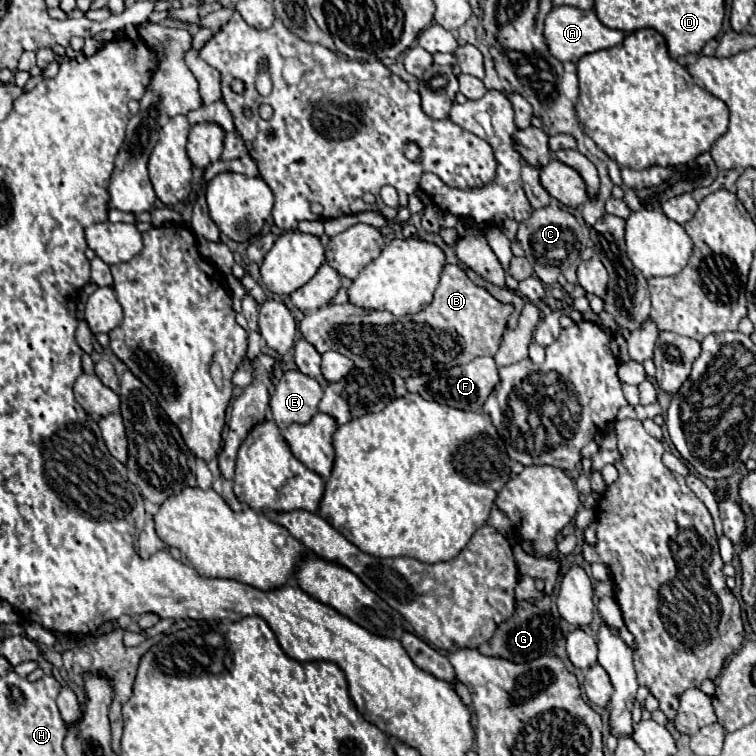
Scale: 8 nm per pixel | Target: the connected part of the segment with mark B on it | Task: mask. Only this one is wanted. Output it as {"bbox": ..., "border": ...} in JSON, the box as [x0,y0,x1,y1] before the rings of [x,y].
{"bbox":[300,264,512,378],"border":[[[448,264],[442,272],[434,300],[420,314],[398,318],[390,312],[370,310],[360,316],[360,310],[350,302],[328,304],[304,316],[300,334],[320,354],[336,350],[354,360],[360,368],[376,366],[380,370],[392,370],[402,378],[410,378],[468,364],[476,356],[494,356],[512,312],[512,304],[504,304],[486,288],[476,286],[458,264]]]}

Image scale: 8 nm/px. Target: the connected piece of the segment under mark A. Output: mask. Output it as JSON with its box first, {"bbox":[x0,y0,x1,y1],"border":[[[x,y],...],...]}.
{"bbox":[544,6,626,62],"border":[[[556,6],[546,18],[544,36],[546,36],[548,48],[552,50],[552,56],[556,56],[560,62],[566,62],[566,60],[578,62],[584,54],[618,46],[626,34],[622,30],[612,30],[604,26],[594,14],[594,10],[580,10],[574,6]]]}

